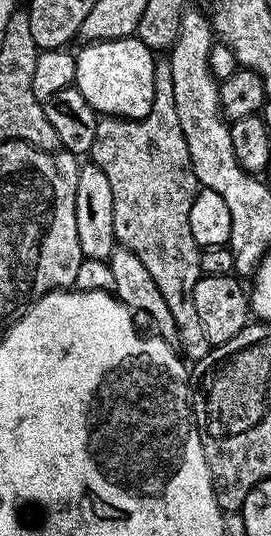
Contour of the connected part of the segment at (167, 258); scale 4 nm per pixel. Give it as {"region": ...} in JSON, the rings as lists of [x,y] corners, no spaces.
{"region":[[[156,62],[153,109],[149,109],[144,119],[100,118],[97,137],[91,146],[89,159],[102,169],[105,177],[109,177],[109,185],[113,189],[115,238],[122,246],[137,253],[145,269],[149,269],[157,289],[161,291],[161,297],[165,297],[165,305],[169,305],[169,313],[173,315],[177,339],[183,342],[182,354],[191,361],[205,357],[211,346],[209,341],[205,341],[205,329],[201,329],[197,308],[193,306],[193,285],[197,285],[201,274],[199,268],[201,249],[193,241],[193,233],[189,230],[189,209],[193,209],[193,197],[201,188],[193,173],[193,161],[189,157],[189,145],[185,145],[185,133],[181,129],[181,121],[177,121],[170,62]]]}

